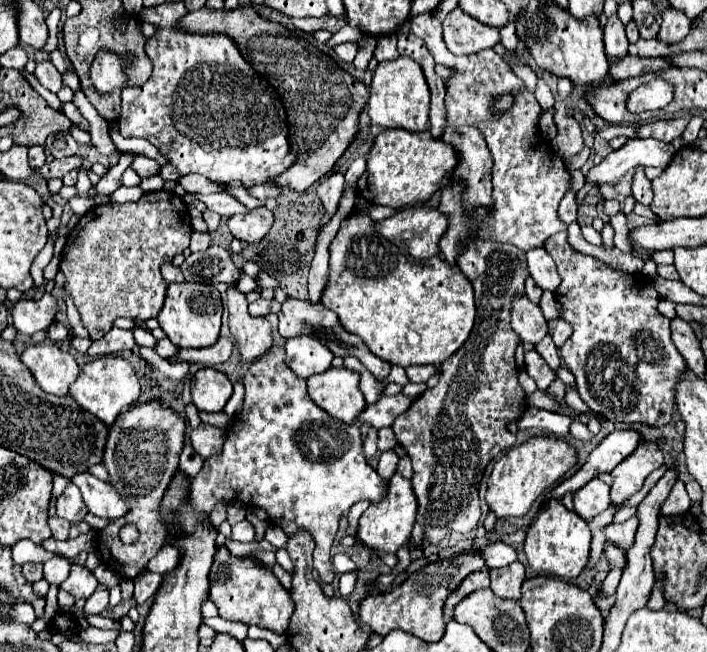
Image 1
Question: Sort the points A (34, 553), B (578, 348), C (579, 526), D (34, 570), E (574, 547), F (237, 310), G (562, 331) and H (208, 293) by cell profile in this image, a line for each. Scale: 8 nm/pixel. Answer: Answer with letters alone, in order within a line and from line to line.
A
B
C E
D
F
G
H

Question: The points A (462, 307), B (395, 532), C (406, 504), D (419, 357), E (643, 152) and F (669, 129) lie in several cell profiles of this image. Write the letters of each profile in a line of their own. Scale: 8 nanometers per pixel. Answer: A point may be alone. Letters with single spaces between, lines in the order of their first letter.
A D
B C
E
F

